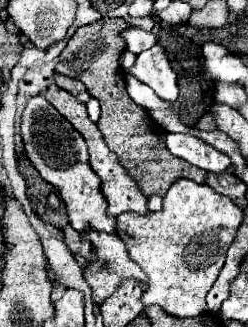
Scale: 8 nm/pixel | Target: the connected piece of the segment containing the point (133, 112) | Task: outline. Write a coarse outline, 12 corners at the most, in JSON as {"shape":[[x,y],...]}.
{"shape":[[125,19],[79,27],[57,73],[101,101],[105,143],[141,191],[207,171],[171,155],[125,89]]}

